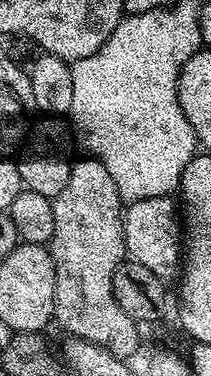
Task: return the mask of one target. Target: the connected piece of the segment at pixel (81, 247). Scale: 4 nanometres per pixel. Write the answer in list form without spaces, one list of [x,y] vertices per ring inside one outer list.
[[[86,156],[84,160],[73,161],[73,170],[63,191],[52,198],[55,231],[47,248],[55,267],[53,315],[68,336],[95,343],[111,355],[129,359],[141,345],[141,333],[137,330],[140,328],[115,303],[111,291],[115,267],[127,257],[121,226],[123,202],[115,179],[111,179],[111,171],[96,157]]]

